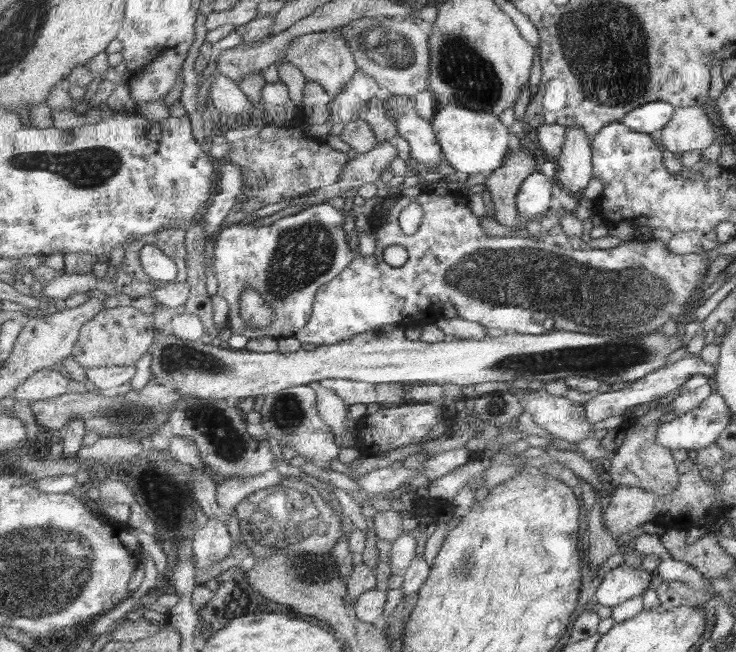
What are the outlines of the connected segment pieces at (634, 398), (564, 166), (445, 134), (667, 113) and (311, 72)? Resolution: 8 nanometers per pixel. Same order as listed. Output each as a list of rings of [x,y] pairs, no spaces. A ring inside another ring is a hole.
[[[687,353],[679,361],[665,365],[664,368],[660,368],[651,375],[645,376],[642,380],[636,381],[625,389],[617,390],[616,392],[603,389],[598,396],[591,398],[588,402],[584,402],[584,404],[580,404],[579,406],[584,409],[585,415],[588,417],[588,422],[591,425],[612,416],[620,415],[623,417],[626,410],[634,406],[639,406],[639,404],[650,403],[655,399],[667,396],[671,390],[679,389],[689,378],[693,378],[697,374],[703,374],[706,378],[714,377],[716,374],[715,366],[711,362],[705,362],[699,355],[696,356]]]
[[[567,127],[567,136],[559,159],[554,181],[568,194],[587,188],[594,178],[593,134],[583,127]]]
[[[453,102],[442,108],[437,107],[431,121],[445,159],[455,170],[465,172],[467,176],[477,173],[489,176],[503,166],[507,155],[510,154],[510,128],[507,128],[495,114],[471,110]]]
[[[650,102],[635,108],[629,115],[625,115],[622,123],[630,125],[635,132],[647,133],[654,136],[662,131],[669,121],[673,120],[676,106],[668,102]]]
[[[336,30],[299,36],[292,41],[286,60],[298,67],[306,80],[315,81],[326,88],[332,97],[339,96],[359,70],[358,61],[348,41]]]

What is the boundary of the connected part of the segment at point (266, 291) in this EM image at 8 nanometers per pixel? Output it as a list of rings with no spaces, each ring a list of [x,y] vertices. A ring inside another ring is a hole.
[[[325,202],[281,217],[267,226],[236,223],[220,230],[211,263],[219,282],[217,294],[231,306],[229,327],[234,334],[242,334],[249,340],[262,336],[291,338],[307,326],[319,288],[341,275],[357,255],[347,243],[349,234],[343,224],[343,212]],[[247,287],[255,287],[265,297],[265,303],[275,309],[275,320],[266,329],[251,328],[241,316],[241,296]]]

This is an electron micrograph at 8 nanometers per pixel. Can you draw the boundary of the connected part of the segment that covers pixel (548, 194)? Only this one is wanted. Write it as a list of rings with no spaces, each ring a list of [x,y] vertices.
[[[541,171],[531,174],[520,188],[518,194],[518,211],[525,219],[548,212],[555,206],[553,197],[553,180],[549,180]]]

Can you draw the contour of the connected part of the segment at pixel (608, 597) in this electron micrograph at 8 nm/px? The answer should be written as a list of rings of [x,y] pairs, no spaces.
[[[625,564],[619,565],[604,575],[593,598],[600,605],[610,608],[619,606],[635,596],[643,596],[651,589],[654,577],[655,572],[645,570],[641,566],[632,568]]]

